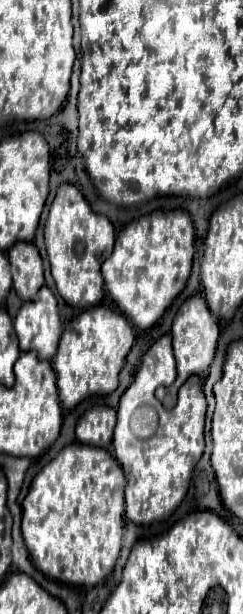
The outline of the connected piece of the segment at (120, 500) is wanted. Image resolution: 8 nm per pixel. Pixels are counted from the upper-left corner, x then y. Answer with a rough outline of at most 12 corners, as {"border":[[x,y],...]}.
{"border":[[70,444],[34,478],[22,538],[52,580],[120,556],[124,472]]}

